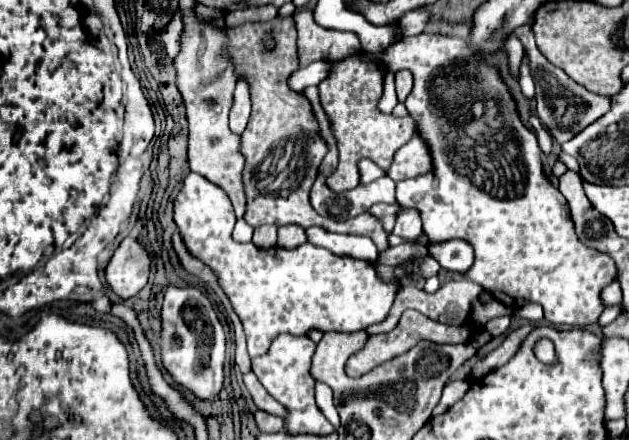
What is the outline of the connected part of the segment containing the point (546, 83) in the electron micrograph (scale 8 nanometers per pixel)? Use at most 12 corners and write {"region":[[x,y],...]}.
{"region":[[530,24],[514,32],[530,56],[536,112],[556,142],[610,110],[608,96],[560,78]]}

